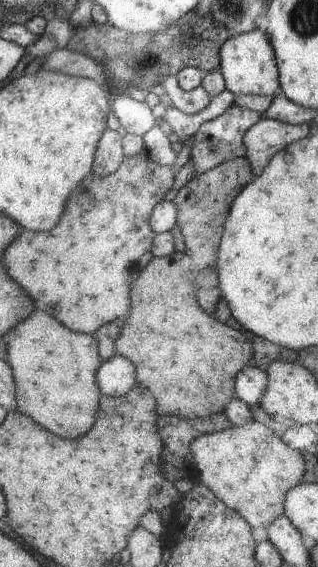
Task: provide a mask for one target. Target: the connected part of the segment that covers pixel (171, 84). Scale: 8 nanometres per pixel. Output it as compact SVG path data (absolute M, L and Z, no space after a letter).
M174 74L161 76L158 81L164 89L167 101L172 103L172 107L186 115L194 115L206 109L211 99L208 90L204 86L190 91L183 90L175 76Z

